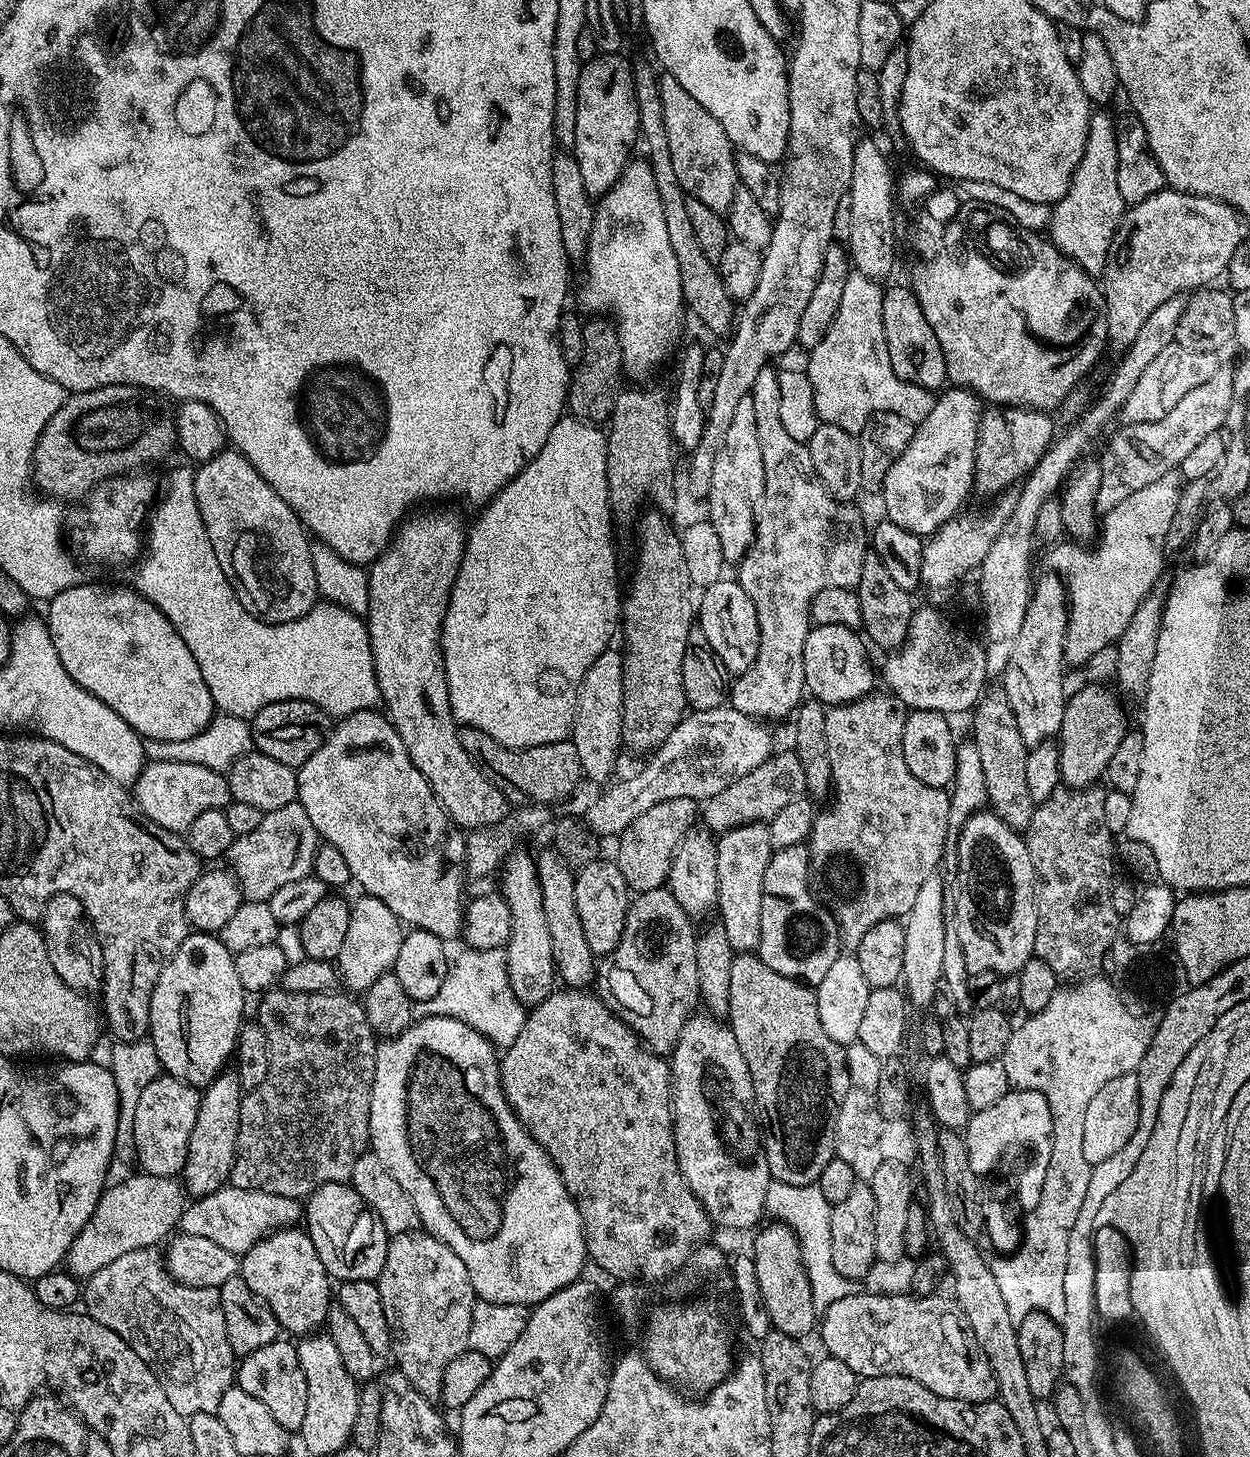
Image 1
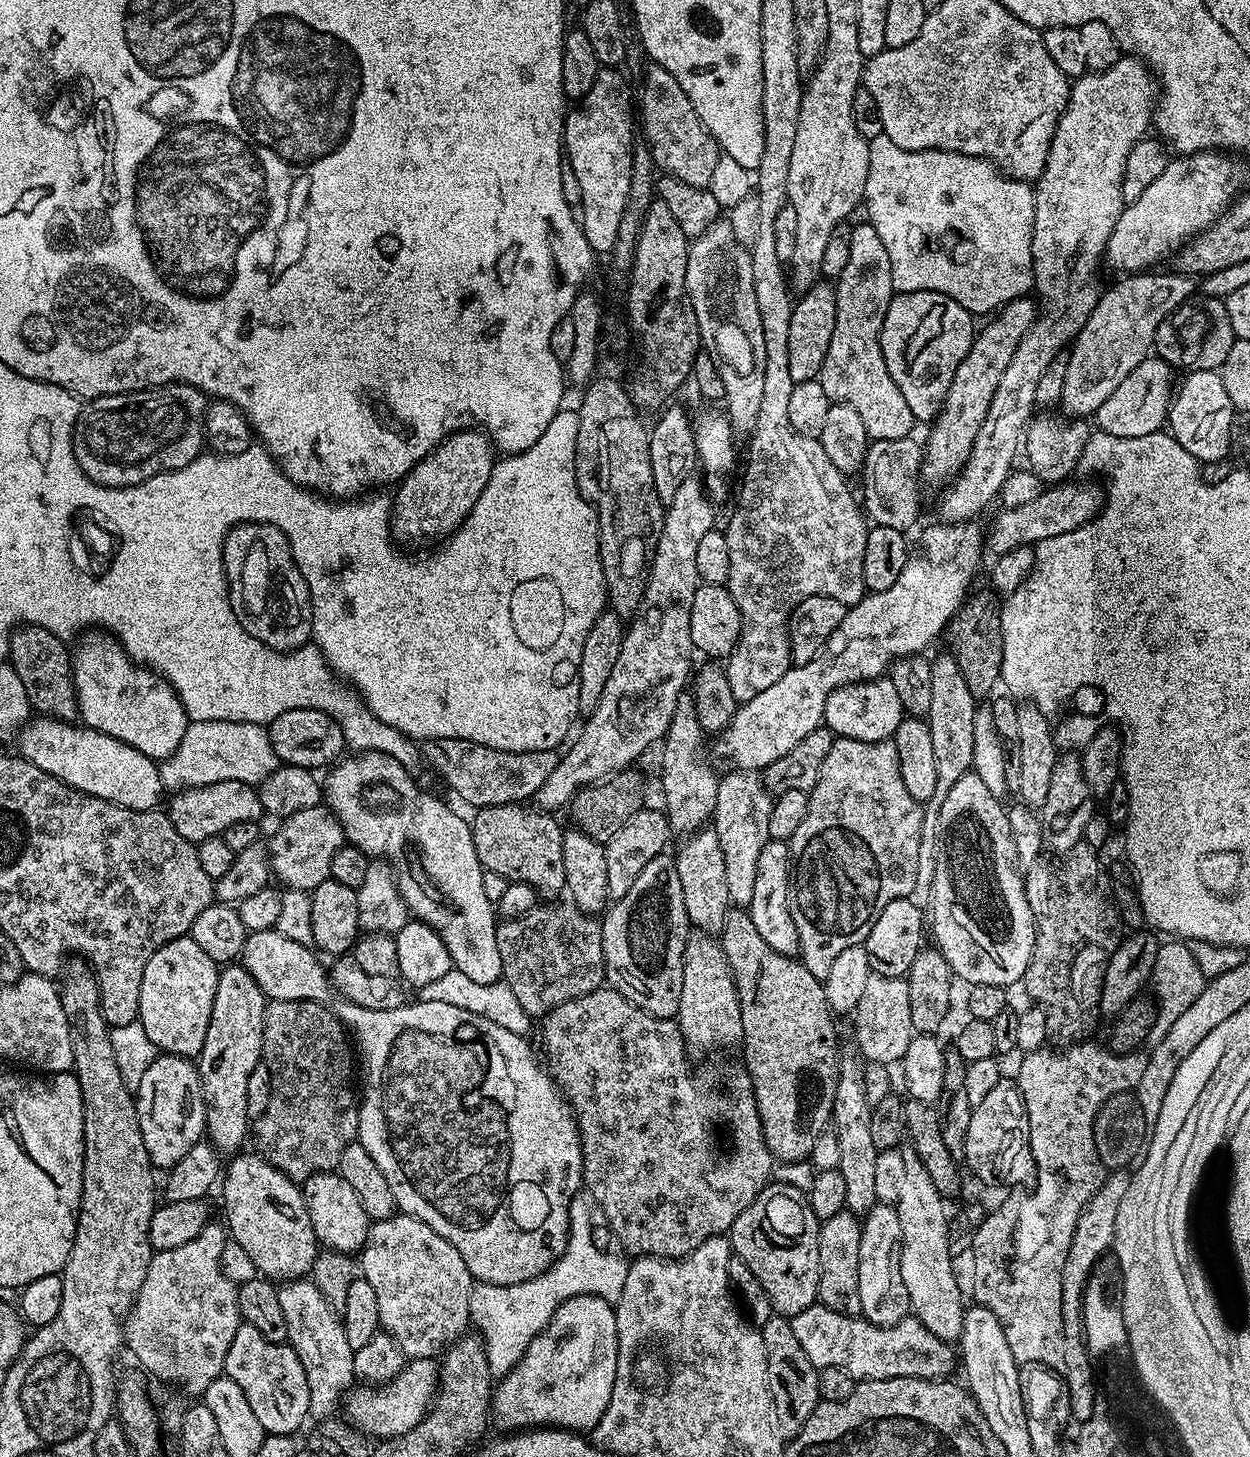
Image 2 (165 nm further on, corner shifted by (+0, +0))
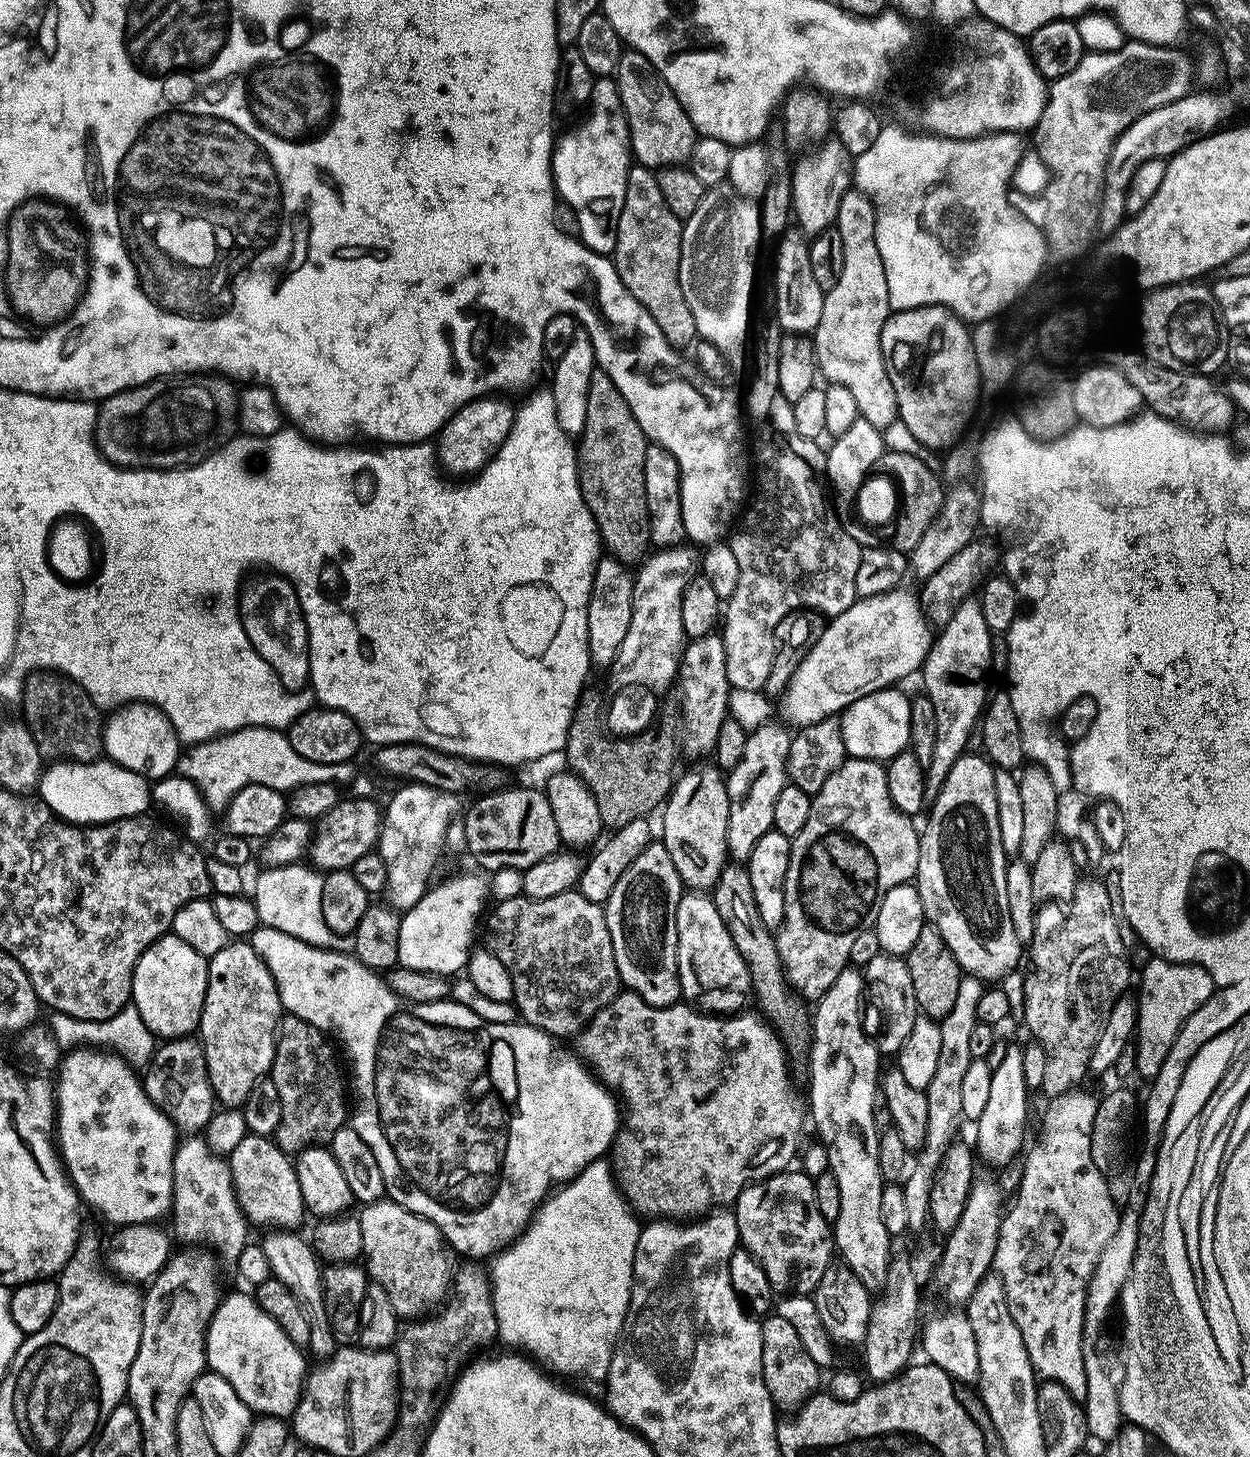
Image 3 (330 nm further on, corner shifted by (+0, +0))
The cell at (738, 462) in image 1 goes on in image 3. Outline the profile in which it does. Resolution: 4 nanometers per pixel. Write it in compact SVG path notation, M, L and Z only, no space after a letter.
M727 182L718 184L705 191L698 210L694 210L694 214L683 221L683 226L678 278L682 286L682 298L686 298L690 314L694 314L697 337L718 346L729 364L739 366L748 352L748 327L752 324L756 255L760 252L760 240L762 241L759 203L751 196L744 196Z

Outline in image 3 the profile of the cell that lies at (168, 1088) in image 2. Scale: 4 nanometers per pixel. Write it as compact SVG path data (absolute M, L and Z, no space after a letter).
M178 1036L175 1040L161 1043L145 1072L148 1073L143 1073L142 1079L146 1094L162 1114L171 1118L181 1133L196 1134L207 1129L214 1111L214 1093L208 1081L204 1045L199 1039Z

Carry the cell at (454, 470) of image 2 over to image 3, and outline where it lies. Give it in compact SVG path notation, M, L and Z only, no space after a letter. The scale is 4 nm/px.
M499 395L481 396L472 400L438 434L438 458L449 473L468 472L475 474L488 465L498 449L506 442L516 421L516 408L508 400L499 400Z

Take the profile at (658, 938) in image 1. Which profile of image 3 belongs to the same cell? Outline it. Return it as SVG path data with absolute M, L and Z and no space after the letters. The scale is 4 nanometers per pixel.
M653 842L630 862L626 874L618 878L618 886L614 886L607 904L603 905L621 985L659 1008L677 1003L682 996L676 957L676 911L681 895L680 875L674 870L666 846L662 842Z

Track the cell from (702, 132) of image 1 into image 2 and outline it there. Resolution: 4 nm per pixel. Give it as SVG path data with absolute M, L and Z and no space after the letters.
M660 64L649 65L643 69L644 85L640 92L638 88L638 124L644 127L643 143L647 144L653 164L663 175L682 178L682 182L690 182L690 186L707 188L710 174L722 154L720 147L706 126L702 126L698 114L694 114L694 106L690 106L686 90L678 86L678 78Z

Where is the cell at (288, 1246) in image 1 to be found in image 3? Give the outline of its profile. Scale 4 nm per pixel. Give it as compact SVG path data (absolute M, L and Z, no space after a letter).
M246 1135L242 1138L242 1142L238 1142L238 1146L234 1146L227 1161L232 1170L240 1208L253 1225L268 1224L264 1226L273 1226L278 1230L296 1230L301 1227L299 1224L303 1222L304 1216L306 1217L306 1209L302 1202L302 1190L298 1190L298 1174L289 1153L281 1150L276 1145L275 1139L267 1136Z

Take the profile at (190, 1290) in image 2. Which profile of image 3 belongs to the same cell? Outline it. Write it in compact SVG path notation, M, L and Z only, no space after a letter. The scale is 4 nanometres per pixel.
M192 1134L177 1143L174 1192L170 1220L176 1223L177 1238L184 1240L180 1242L188 1246L213 1246L229 1259L227 1261L235 1262L250 1243L250 1224L240 1208L227 1159L216 1152L203 1135Z

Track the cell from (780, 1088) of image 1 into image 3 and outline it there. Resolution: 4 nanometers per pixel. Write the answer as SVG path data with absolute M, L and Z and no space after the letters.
M740 862L725 864L710 895L716 903L718 914L722 914L722 922L726 922L726 930L730 930L730 938L734 938L734 946L738 946L738 954L742 954L742 958L748 963L754 1000L760 1003L759 1011L777 1025L790 1023L796 1016L798 1000L786 985L773 929L768 928L758 914L758 902L754 902L754 890L750 887L747 867Z

